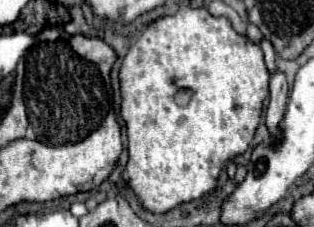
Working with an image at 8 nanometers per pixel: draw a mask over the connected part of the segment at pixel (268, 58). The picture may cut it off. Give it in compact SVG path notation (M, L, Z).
M264 38L262 39L260 43L260 47L264 54L264 60L265 60L266 67L268 71L270 72L270 74L272 75L273 72L275 72L276 70L276 65L275 65L276 52L274 50L274 47L270 43L270 41Z

